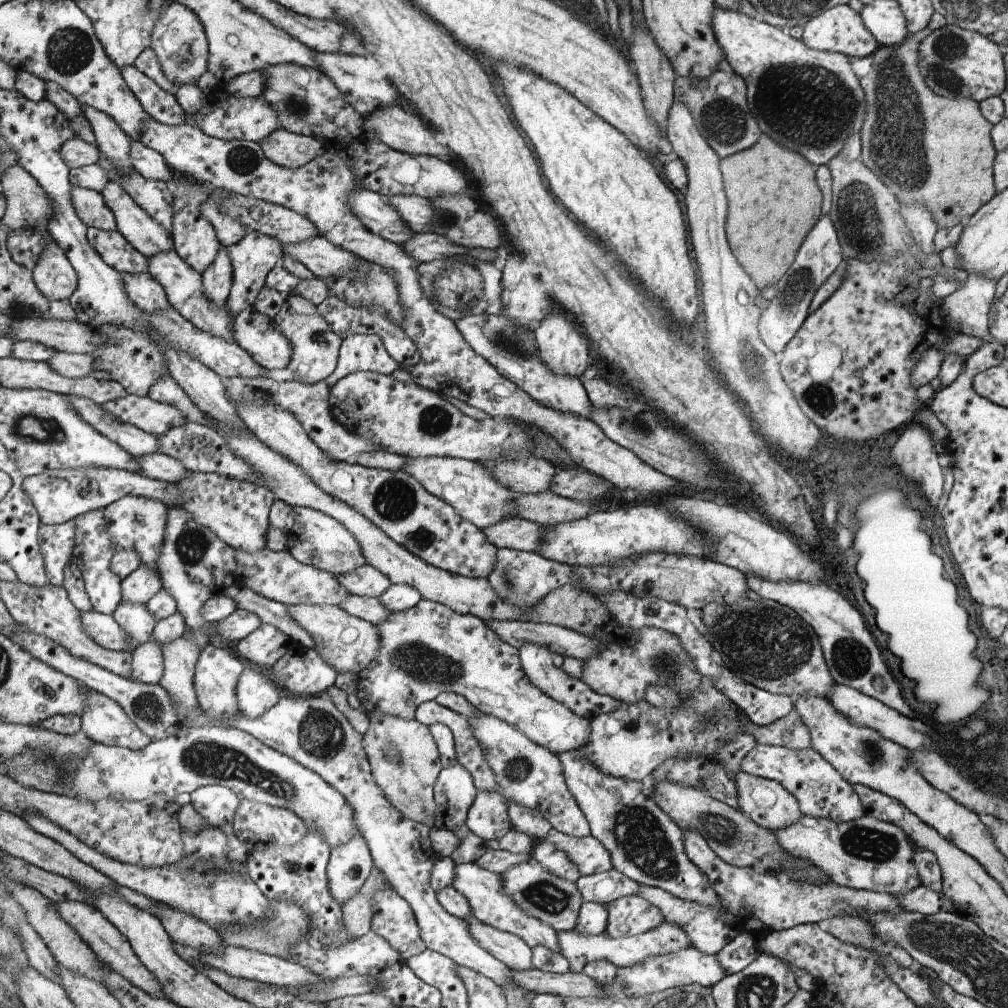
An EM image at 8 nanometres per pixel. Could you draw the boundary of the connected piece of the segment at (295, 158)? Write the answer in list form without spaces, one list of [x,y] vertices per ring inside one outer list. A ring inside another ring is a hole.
[[[278,129],[264,139],[261,147],[274,164],[300,168],[324,153],[322,143],[315,138]]]

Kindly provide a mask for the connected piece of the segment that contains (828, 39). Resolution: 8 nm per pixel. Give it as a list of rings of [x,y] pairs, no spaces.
[[[838,5],[814,16],[803,25],[802,40],[814,50],[832,51],[843,55],[862,58],[871,56],[880,48],[874,35],[864,26],[860,13],[850,8],[849,5]]]

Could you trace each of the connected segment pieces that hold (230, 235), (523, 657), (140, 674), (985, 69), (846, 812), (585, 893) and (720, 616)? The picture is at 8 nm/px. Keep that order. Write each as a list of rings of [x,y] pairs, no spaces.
[[[221,190],[214,195],[210,202],[199,206],[201,215],[210,221],[214,227],[218,242],[222,247],[228,248],[230,245],[240,243],[245,238],[247,232],[245,226],[240,223],[238,217],[229,217],[219,210],[221,203],[219,200],[228,192],[228,190]]]
[[[526,643],[519,649],[520,664],[529,680],[537,685],[542,692],[545,692],[555,701],[565,704],[579,717],[584,717],[592,722],[598,715],[613,713],[620,708],[621,701],[608,695],[600,695],[594,692],[582,679],[576,679],[567,674],[562,668],[553,663],[552,652],[537,644]]]
[[[150,640],[133,650],[132,675],[128,679],[158,684],[163,675],[163,649]]]
[[[946,25],[932,31],[919,44],[918,66],[926,84],[940,96],[980,102],[1000,97],[1007,85],[1005,62],[999,44],[976,31]]]
[[[752,743],[740,765],[741,771],[778,781],[799,802],[804,815],[831,818],[837,823],[856,820],[865,814],[860,797],[843,776],[814,749],[799,750],[778,745]]]
[[[616,869],[581,877],[576,883],[584,903],[593,902],[605,905],[628,895],[636,895],[639,892],[639,884]]]
[[[752,596],[733,602],[732,605],[710,603],[701,609],[701,612],[709,634],[713,636],[712,648],[720,653],[725,667],[746,683],[779,695],[791,693],[802,695],[808,690],[814,690],[821,697],[828,695],[830,688],[836,684],[829,673],[818,635],[797,612],[786,605],[782,606],[777,601]]]

